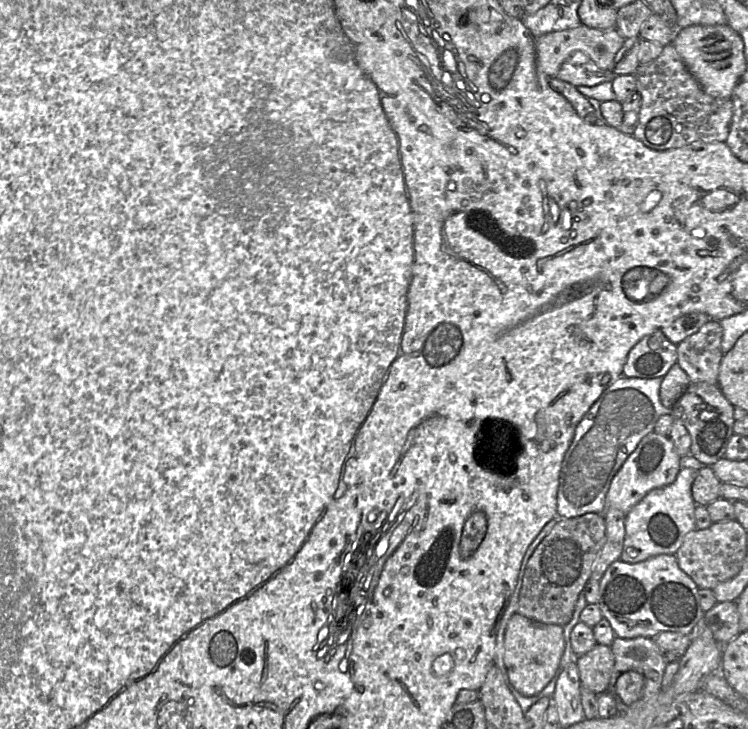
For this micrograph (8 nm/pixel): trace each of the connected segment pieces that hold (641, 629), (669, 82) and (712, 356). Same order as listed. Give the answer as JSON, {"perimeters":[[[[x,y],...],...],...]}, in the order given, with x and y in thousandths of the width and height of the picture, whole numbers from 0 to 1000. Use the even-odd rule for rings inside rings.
{"perimeters":[[[[884,760],[852,772],[824,768],[813,776],[801,801],[799,830],[805,846],[816,855],[824,874],[834,877],[874,875],[881,868],[892,866],[920,871],[941,842],[934,827],[934,807],[908,778],[904,763],[900,760]]],[[[898,59],[866,88],[856,88],[846,102],[852,128],[857,133],[853,167],[846,188],[864,202],[889,207],[928,195],[969,195],[979,166],[977,136],[956,134],[945,129],[921,99]]],[[[948,439],[932,455],[905,472],[905,499],[917,510],[924,525],[943,524],[960,528],[961,505],[968,488],[965,481],[967,451],[959,439]]]]}

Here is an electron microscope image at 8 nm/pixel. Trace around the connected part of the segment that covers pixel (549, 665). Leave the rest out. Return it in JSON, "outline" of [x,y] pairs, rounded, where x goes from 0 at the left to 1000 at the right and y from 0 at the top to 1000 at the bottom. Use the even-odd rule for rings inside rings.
{"outline":[[[690,841],[676,856],[674,888],[674,909],[682,937],[701,955],[718,953],[747,915],[755,890],[753,860],[718,853]]]}

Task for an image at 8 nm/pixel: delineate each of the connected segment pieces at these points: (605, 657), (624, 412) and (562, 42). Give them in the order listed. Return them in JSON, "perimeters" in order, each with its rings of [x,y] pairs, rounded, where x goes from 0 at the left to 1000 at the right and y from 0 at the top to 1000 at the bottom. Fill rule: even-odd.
{"perimeters":[[[[797,882],[785,896],[770,901],[777,938],[801,953],[810,949],[821,914],[816,886]]],[[[830,516],[807,535],[778,573],[749,643],[745,709],[766,711],[810,700],[816,663],[857,602],[874,591],[882,571],[896,565],[882,550],[885,519]]],[[[778,32],[769,38],[739,43],[726,47],[715,53],[717,84],[721,95],[733,106],[741,106],[750,88],[767,71],[782,73],[795,89],[805,96],[816,96],[822,77],[832,66],[836,53],[824,38],[802,41],[789,38]]]]}

